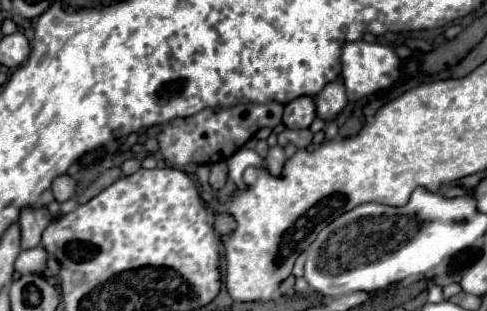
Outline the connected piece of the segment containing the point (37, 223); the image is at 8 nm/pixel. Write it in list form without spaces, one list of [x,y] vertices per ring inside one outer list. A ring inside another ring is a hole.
[[[46,205],[24,207],[20,211],[20,229],[22,229],[22,249],[34,249],[40,245],[42,231],[50,223],[52,215]]]

